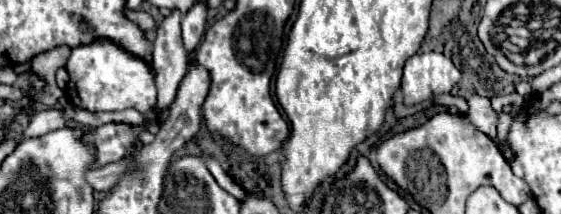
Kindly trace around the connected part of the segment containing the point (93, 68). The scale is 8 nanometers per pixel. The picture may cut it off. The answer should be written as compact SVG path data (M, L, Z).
M94 41L72 49L64 69L70 75L64 93L74 107L88 111L124 111L132 107L142 115L156 109L156 85L150 67L138 57L124 53L112 41Z

